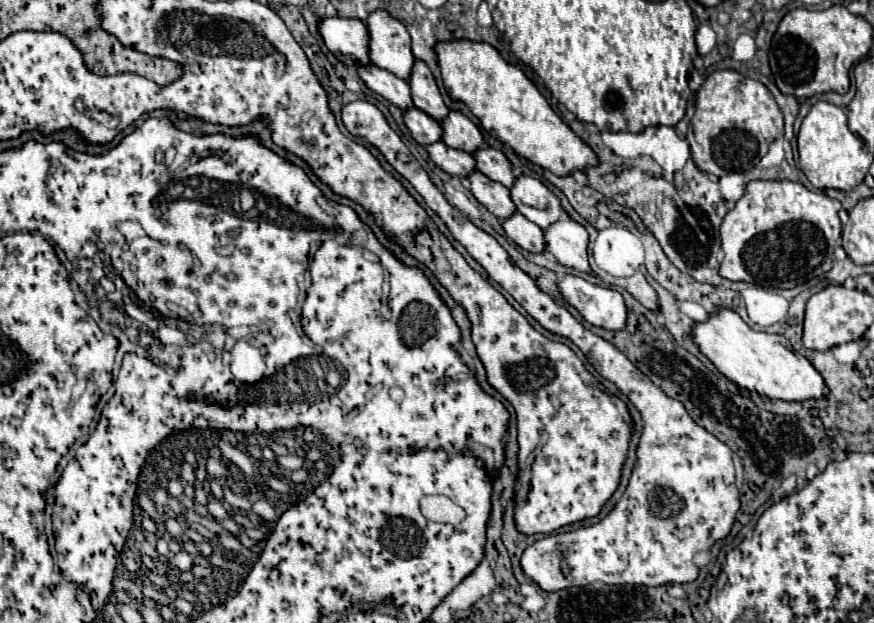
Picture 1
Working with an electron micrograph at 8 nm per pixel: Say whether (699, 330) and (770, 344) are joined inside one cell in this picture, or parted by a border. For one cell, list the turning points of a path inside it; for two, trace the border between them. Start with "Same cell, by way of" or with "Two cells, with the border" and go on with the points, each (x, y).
Same cell, by way of (734, 346)

